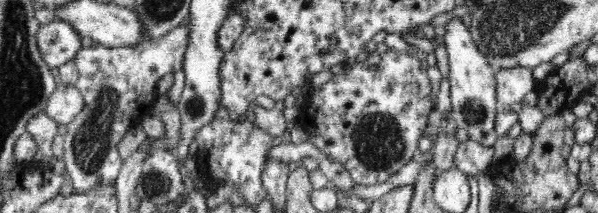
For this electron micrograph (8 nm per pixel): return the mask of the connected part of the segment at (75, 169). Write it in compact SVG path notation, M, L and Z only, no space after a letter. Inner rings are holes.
M189 16L164 36L140 41L134 46L108 48L95 44L78 50L74 61L79 76L74 86L82 93L84 106L66 126L62 159L79 194L96 186L116 186L123 166L118 144L128 129L152 110L158 97L156 82L170 72L182 70L191 31L188 20Z

